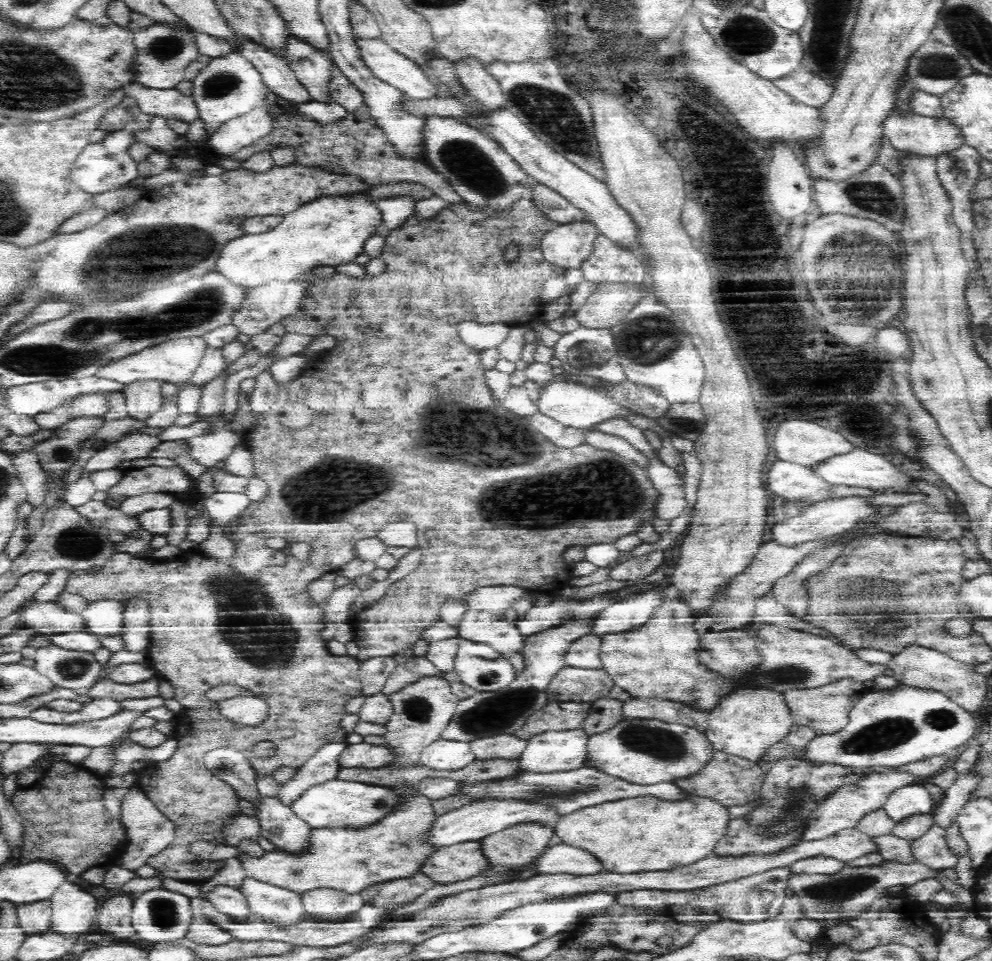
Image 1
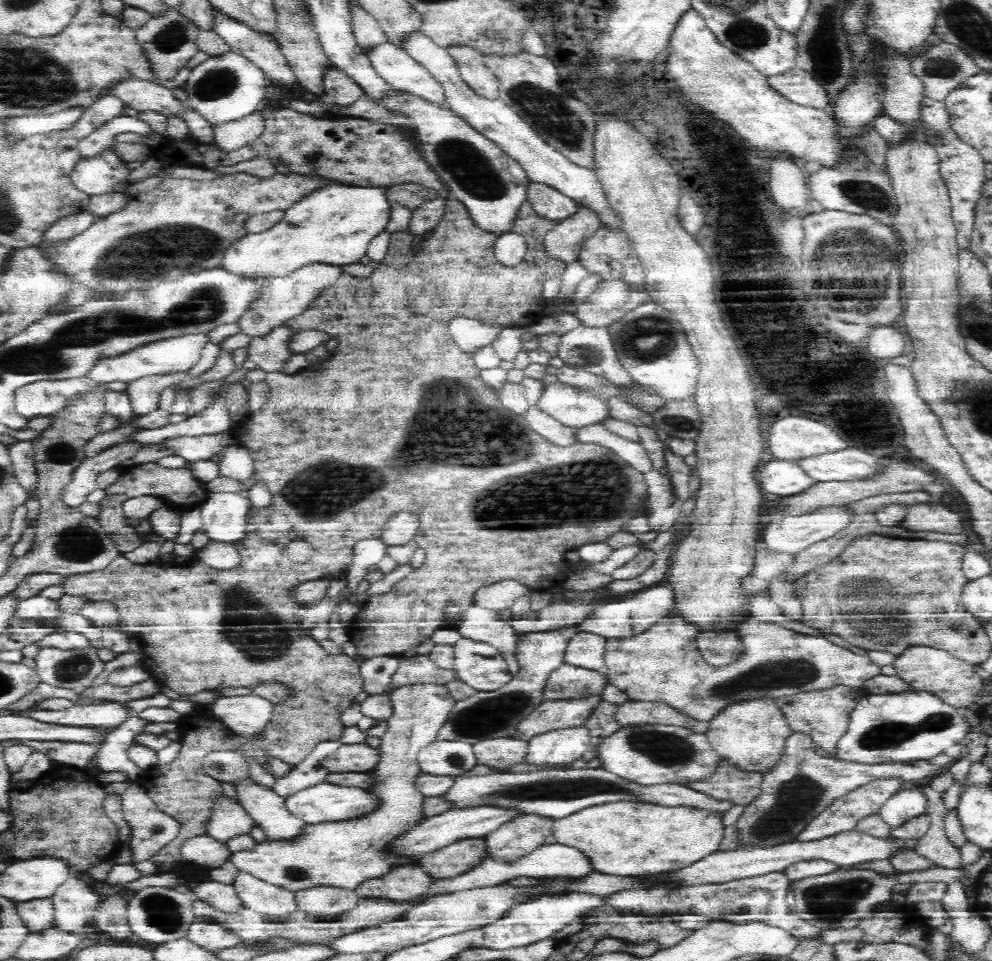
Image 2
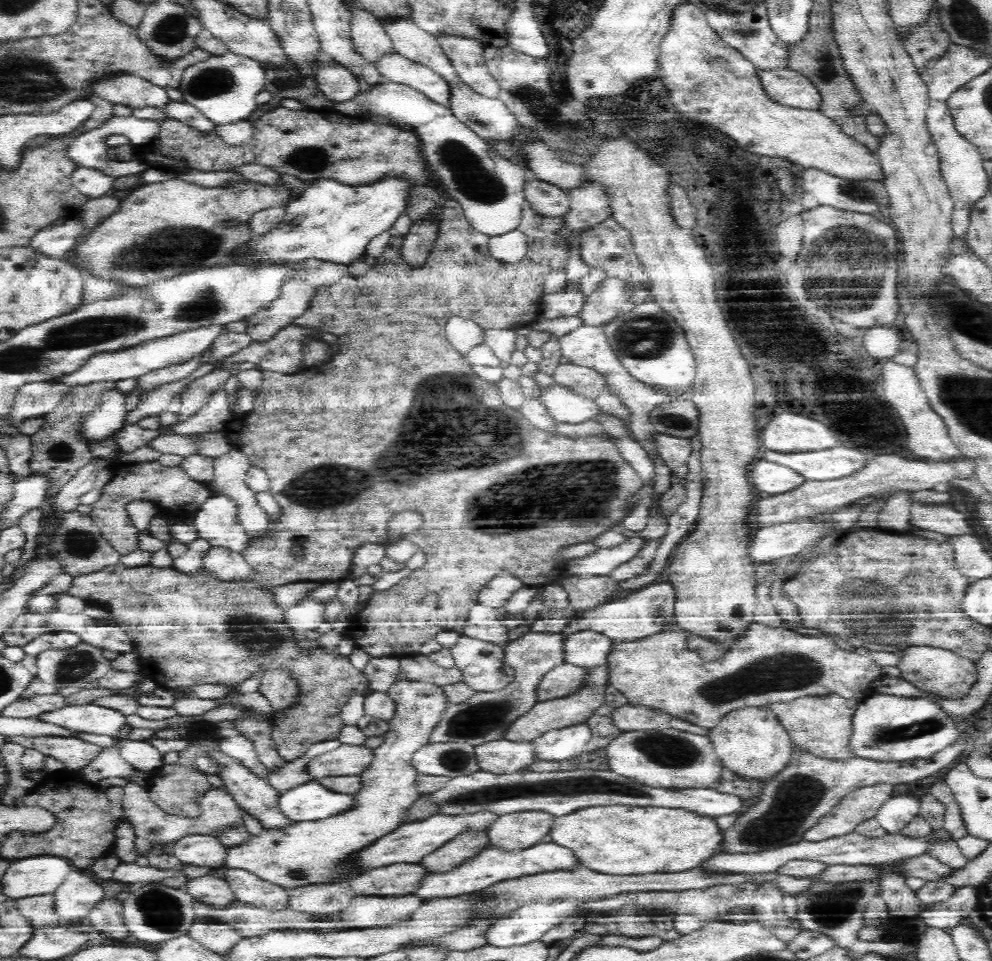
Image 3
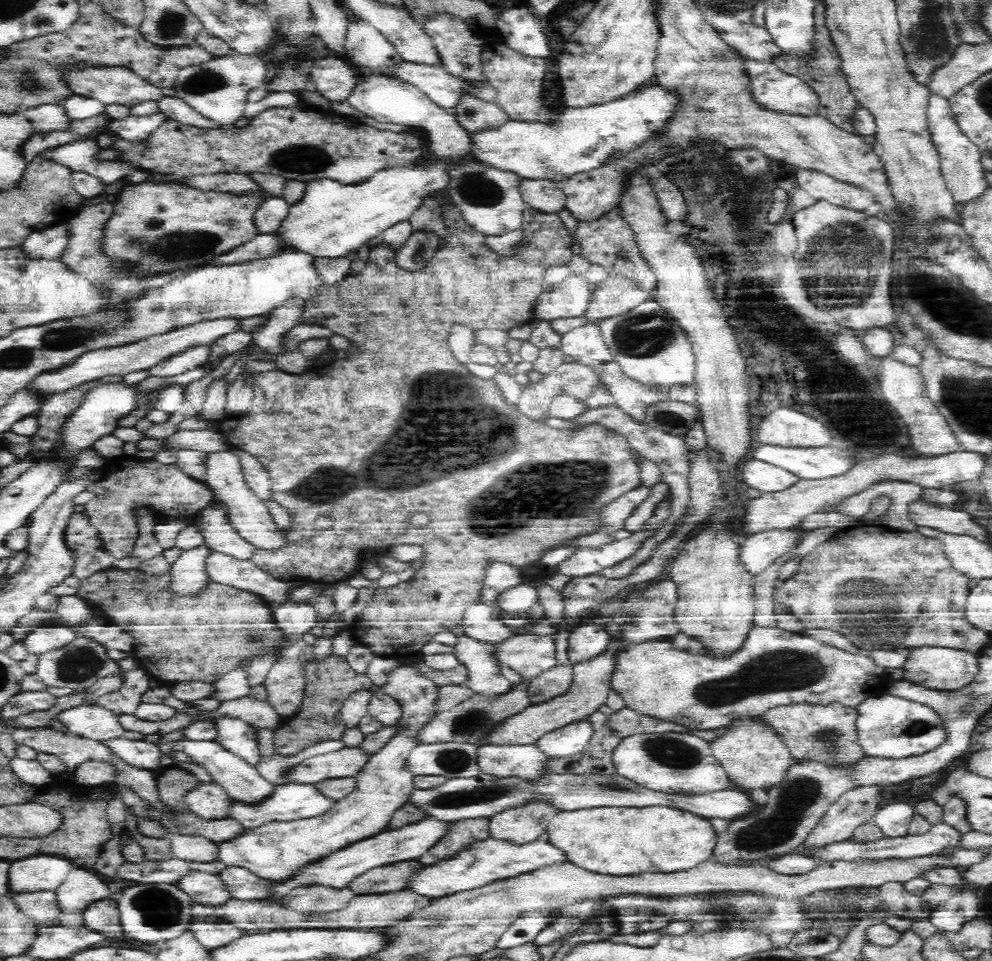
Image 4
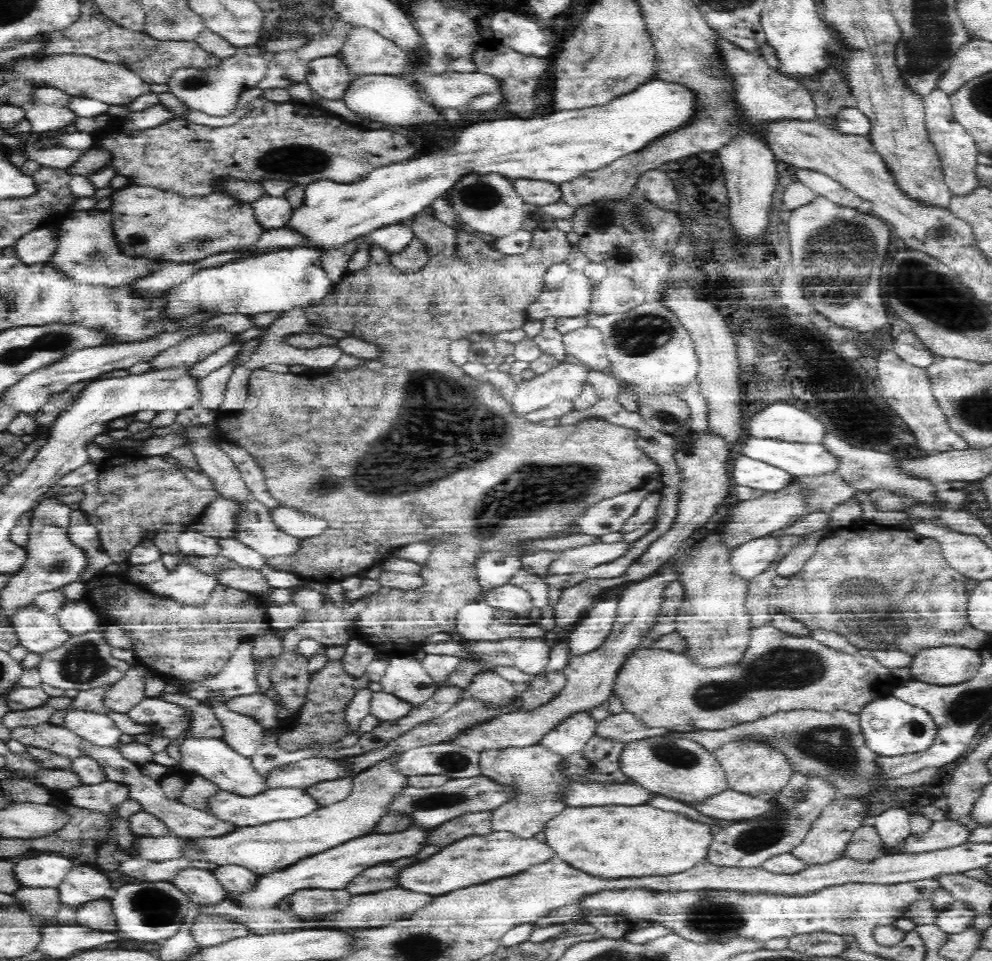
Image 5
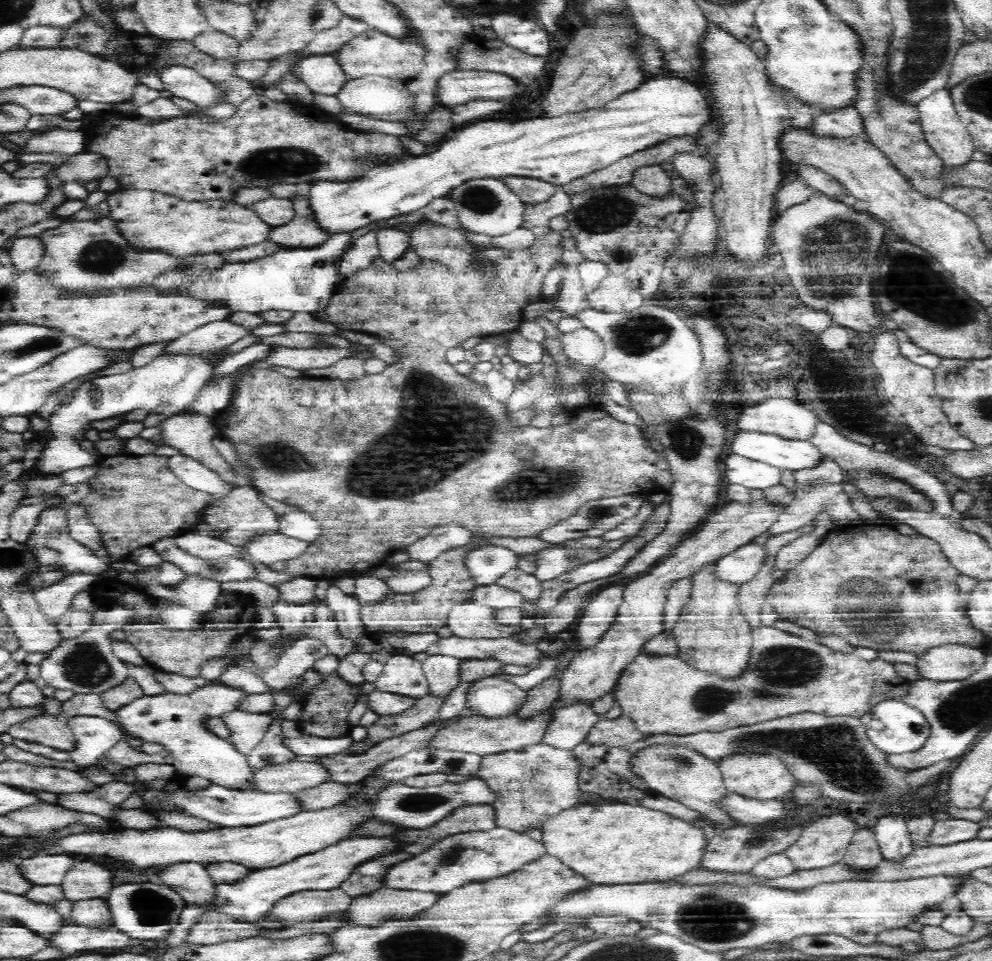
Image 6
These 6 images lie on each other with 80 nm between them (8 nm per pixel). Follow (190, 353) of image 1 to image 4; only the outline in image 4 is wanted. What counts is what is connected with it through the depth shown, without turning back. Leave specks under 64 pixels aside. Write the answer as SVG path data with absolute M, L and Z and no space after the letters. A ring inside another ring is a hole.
M214 320L212 322L196 324L196 326L176 329L173 332L164 334L164 336L154 336L150 339L136 342L136 344L90 352L90 354L86 354L86 356L83 356L80 360L76 360L74 364L67 366L65 369L41 374L30 385L31 388L43 390L43 392L59 393L82 383L119 380L125 377L126 374L147 371L149 368L154 368L163 362L180 356L180 354L192 352L194 348L208 348L218 338L233 331L238 331L236 320Z

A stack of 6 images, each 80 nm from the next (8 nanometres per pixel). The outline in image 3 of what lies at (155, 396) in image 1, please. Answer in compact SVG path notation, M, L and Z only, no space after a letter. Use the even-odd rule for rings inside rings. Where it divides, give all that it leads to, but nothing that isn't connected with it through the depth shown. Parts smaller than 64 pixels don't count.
M194 358L194 360L189 363L158 369L142 377L138 377L136 382L134 382L134 388L138 390L138 403L146 400L148 394L154 392L154 390L158 390L160 386L188 378L188 376L198 368L198 360L199 358Z

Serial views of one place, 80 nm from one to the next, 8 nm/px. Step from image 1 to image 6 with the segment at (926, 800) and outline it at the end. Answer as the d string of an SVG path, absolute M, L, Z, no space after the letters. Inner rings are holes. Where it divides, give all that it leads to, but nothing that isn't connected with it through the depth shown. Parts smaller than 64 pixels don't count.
M882 816L876 820L873 830L880 844L883 858L896 860L910 854L914 849L908 821L906 822L906 818L902 816Z

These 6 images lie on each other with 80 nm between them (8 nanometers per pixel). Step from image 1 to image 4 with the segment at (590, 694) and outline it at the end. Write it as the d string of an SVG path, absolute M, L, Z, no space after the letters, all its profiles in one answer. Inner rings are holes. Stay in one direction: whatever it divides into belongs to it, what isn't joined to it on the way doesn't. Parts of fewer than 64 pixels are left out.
M570 662L545 670L530 683L529 693L533 704L566 694L574 682L574 665Z

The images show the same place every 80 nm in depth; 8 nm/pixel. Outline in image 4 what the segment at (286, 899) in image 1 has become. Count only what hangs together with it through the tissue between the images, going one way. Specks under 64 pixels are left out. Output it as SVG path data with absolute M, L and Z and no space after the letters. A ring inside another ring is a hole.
M228 867L220 874L233 899L244 902L281 903L275 882L260 878L242 867Z

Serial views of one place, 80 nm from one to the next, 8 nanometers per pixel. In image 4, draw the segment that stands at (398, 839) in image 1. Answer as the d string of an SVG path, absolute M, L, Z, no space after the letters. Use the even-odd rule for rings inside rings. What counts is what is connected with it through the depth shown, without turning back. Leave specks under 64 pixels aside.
M400 664L391 672L388 684L382 688L400 705L400 718L394 724L396 732L377 752L371 754L370 762L355 777L357 782L352 794L344 798L332 813L306 820L267 823L258 830L230 842L219 843L220 862L229 867L242 867L260 878L279 883L301 875L310 865L331 858L331 854L347 849L357 842L379 837L392 829L392 820L398 810L412 803L413 780L416 775L407 768L412 750L422 744L420 733L436 718L439 686L416 673L412 667Z

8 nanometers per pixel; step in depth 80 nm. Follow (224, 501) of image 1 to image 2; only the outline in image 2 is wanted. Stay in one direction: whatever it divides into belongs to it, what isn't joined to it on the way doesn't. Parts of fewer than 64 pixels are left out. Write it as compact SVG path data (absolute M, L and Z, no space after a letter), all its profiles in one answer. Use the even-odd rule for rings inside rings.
M208 492L200 502L202 527L214 540L235 542L244 536L251 500L244 493Z

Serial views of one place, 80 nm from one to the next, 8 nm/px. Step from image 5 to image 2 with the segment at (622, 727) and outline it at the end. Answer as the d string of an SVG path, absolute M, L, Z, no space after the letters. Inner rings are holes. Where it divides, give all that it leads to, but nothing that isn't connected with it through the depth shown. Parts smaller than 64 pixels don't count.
M630 699L619 704L615 717L620 726L659 722L660 724L683 726L700 733L705 733L709 726L708 720L692 718L687 712L660 700Z

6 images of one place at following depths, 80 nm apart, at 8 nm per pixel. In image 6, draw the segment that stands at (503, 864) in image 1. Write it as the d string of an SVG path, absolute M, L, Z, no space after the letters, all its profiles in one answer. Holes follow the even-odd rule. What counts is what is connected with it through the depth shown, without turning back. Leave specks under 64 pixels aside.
M544 743L483 755L478 777L500 795L493 806L495 827L523 836L530 830L542 830L544 822L579 803L578 770L571 752Z

